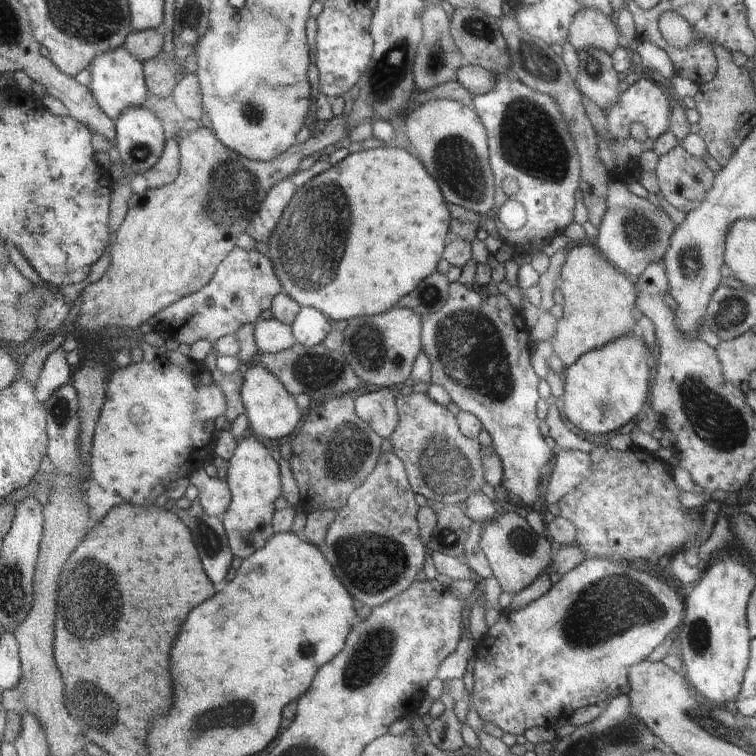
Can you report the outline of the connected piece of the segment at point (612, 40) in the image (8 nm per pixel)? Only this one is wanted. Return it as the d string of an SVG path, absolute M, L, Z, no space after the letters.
M586 8L573 20L568 41L576 52L594 46L611 56L619 48L619 36L615 19L602 16L592 8Z

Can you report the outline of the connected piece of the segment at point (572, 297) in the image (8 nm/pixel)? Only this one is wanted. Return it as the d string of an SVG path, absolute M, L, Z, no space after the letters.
M590 241L575 244L568 252L560 268L557 288L564 299L561 304L564 314L557 319L556 334L551 343L553 354L562 360L566 370L577 363L582 355L632 334L632 306L637 302L636 290L624 274L620 274L601 256L596 246L590 246Z

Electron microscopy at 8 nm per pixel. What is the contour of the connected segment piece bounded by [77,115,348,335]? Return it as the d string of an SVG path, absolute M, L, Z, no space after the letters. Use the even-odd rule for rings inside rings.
M340 115L333 117L330 121L325 122L323 127L318 131L315 137L310 137L304 143L296 144L291 147L278 159L273 159L270 161L252 161L240 153L234 152L233 149L227 148L221 141L218 140L216 134L214 134L210 129L200 126L198 130L192 132L182 132L179 136L180 150L181 150L181 174L178 176L177 180L173 184L168 184L166 187L147 189L140 194L134 194L132 204L130 204L130 211L125 222L120 225L120 230L116 232L116 239L113 240L113 248L111 249L110 256L112 258L111 267L107 273L98 282L93 282L86 286L85 292L83 293L83 299L81 305L80 318L78 320L77 330L79 335L90 335L100 332L103 328L109 329L110 327L115 328L130 328L138 329L142 328L143 324L150 324L150 319L160 312L165 310L170 304L177 303L178 300L184 299L188 295L193 295L196 292L201 291L209 285L213 276L217 273L217 269L220 265L232 254L234 248L238 247L238 240L242 240L242 236L246 236L250 224L253 223L254 215L260 210L259 203L264 202L268 198L268 194L273 190L284 179L292 178L298 171L300 163L307 157L311 157L314 152L321 150L331 150L338 146L341 138L348 134L348 129L346 129L347 118Z

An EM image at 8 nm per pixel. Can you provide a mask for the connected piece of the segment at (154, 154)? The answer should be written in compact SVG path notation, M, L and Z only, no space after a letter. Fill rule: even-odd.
M141 106L129 108L117 121L117 146L123 162L136 174L150 170L165 146L163 123Z

